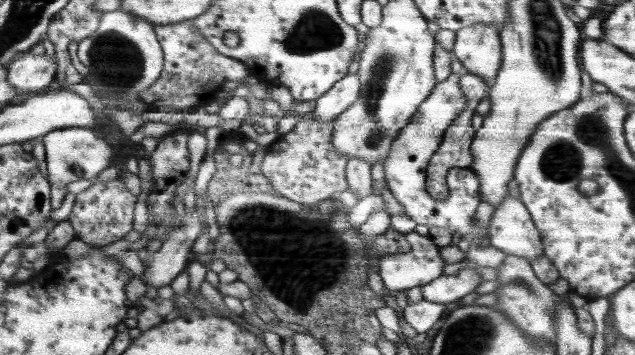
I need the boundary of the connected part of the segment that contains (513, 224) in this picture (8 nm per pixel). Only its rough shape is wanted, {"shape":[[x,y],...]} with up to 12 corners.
{"shape":[[505,196],[488,227],[491,246],[529,261],[543,243],[529,210]]}

